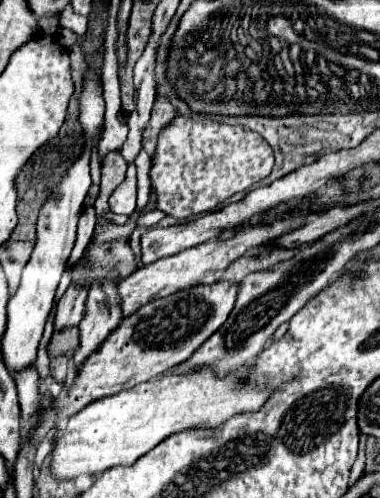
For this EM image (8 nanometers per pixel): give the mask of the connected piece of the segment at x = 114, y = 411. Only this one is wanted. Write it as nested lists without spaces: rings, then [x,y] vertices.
[[[251,363],[223,379],[219,379],[207,367],[187,375],[165,373],[131,389],[123,389],[115,395],[93,401],[69,417],[63,431],[55,431],[49,465],[51,475],[59,481],[75,479],[83,473],[99,475],[109,467],[135,463],[165,437],[179,433],[179,429],[217,427],[235,413],[257,411],[265,403],[267,393],[241,385],[241,379],[247,375],[249,367]]]

